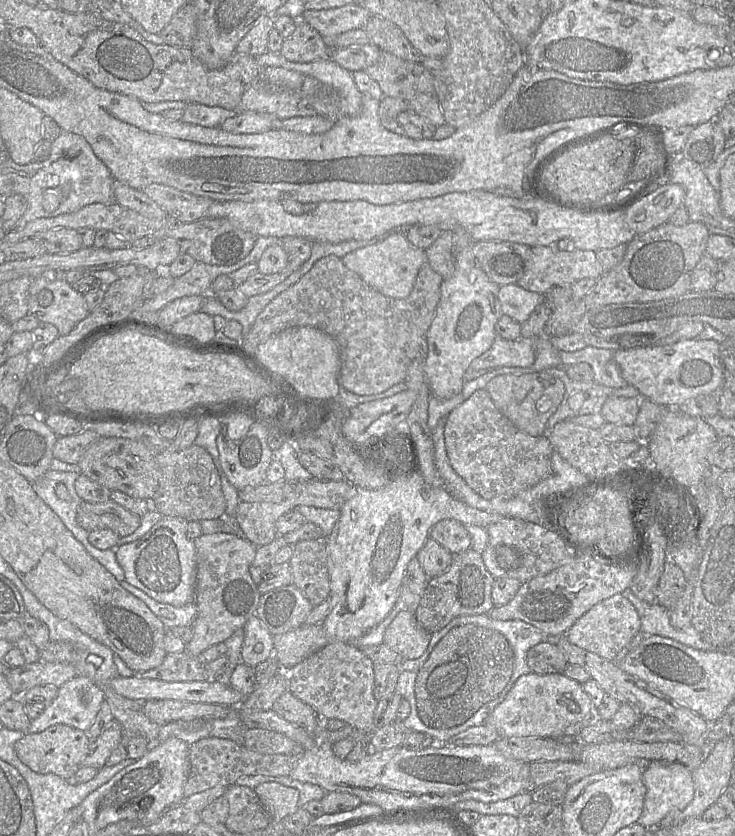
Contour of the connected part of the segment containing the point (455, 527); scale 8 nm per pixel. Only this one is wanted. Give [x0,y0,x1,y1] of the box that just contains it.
[428,518,471,554]

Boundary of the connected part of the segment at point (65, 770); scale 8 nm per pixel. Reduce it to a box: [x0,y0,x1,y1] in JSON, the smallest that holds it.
[14,724,90,780]

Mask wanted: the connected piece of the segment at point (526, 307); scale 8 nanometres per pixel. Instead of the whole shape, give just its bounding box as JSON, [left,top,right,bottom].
[498,284,545,323]

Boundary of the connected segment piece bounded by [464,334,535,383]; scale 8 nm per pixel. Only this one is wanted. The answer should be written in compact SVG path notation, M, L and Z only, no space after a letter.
M496 334L491 347L470 363L464 383L496 368L531 366L535 361L533 340L507 340Z

